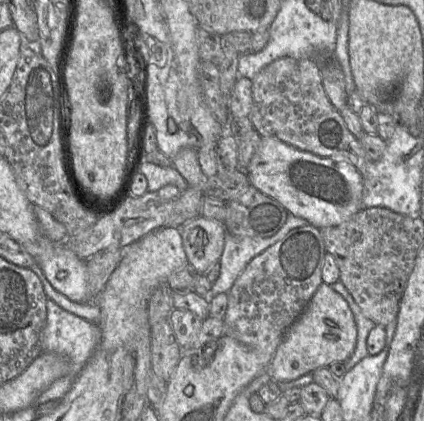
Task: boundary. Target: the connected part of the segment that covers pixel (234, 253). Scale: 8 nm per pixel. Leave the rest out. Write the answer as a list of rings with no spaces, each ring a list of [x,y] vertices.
[[[283,226],[271,237],[233,235],[225,229],[225,244],[220,257],[220,274],[211,290],[203,297],[210,303],[219,293],[228,293],[248,263],[259,253],[274,244]]]

